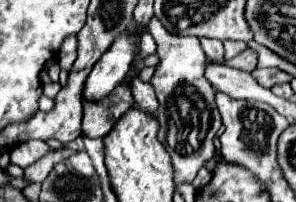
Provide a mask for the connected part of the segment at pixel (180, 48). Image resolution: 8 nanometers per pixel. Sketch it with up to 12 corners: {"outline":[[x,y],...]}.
{"outline":[[148,32],[160,64],[158,140],[176,186],[214,156],[222,118],[200,40]]}

